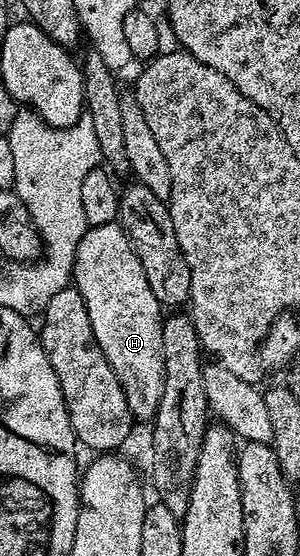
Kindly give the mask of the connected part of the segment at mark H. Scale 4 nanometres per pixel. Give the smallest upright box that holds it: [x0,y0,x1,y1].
[72,223,164,420]

